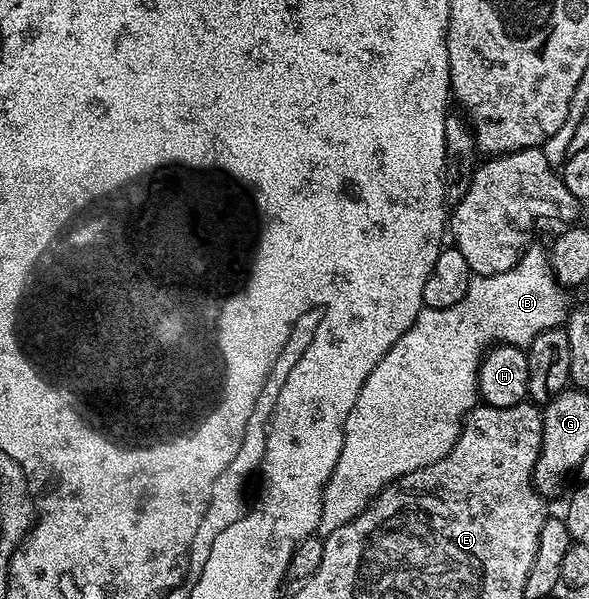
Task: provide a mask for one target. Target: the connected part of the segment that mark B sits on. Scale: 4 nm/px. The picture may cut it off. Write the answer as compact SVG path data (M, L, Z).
M531 247L512 271L487 277L471 276L468 291L464 291L464 299L460 299L460 303L443 309L423 307L412 327L408 327L408 331L396 339L388 355L376 363L372 375L368 375L360 387L360 395L356 395L356 403L344 427L340 459L336 459L336 467L322 493L317 532L325 535L336 531L336 527L344 527L344 523L362 512L387 485L420 467L428 467L428 463L436 463L436 459L444 459L457 443L466 416L479 404L478 368L487 349L495 345L525 347L540 335L540 331L565 326L572 312L566 293L567 290L554 278L547 250Z

